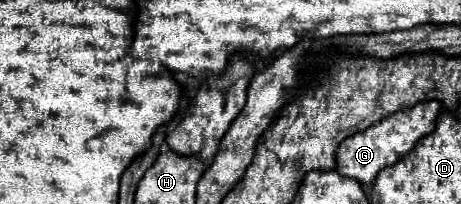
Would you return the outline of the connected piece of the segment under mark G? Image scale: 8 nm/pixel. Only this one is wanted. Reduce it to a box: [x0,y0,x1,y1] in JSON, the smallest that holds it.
[336,101,442,183]

